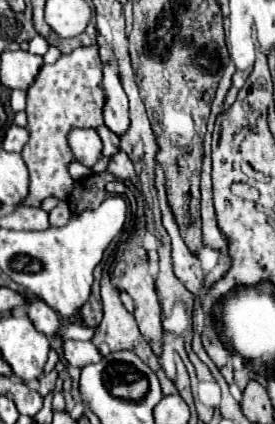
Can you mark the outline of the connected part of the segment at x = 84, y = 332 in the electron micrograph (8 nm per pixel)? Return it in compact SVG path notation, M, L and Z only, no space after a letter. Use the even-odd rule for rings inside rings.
M71 324L67 327L64 327L60 331L60 335L63 341L67 339L88 341L91 340L94 332L95 328L81 327L77 324Z

